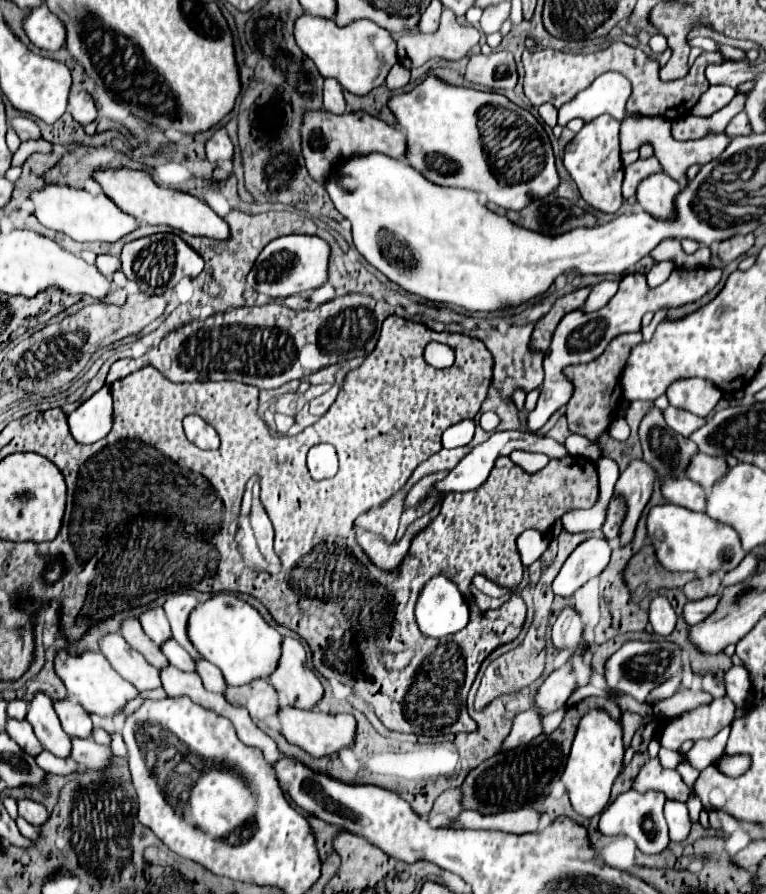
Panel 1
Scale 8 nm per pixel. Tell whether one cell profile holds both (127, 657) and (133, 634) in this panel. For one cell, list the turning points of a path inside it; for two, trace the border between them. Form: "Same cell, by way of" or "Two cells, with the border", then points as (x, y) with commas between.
Two cells, with the border (121, 634), (134, 650), (140, 652), (152, 666), (159, 669)

